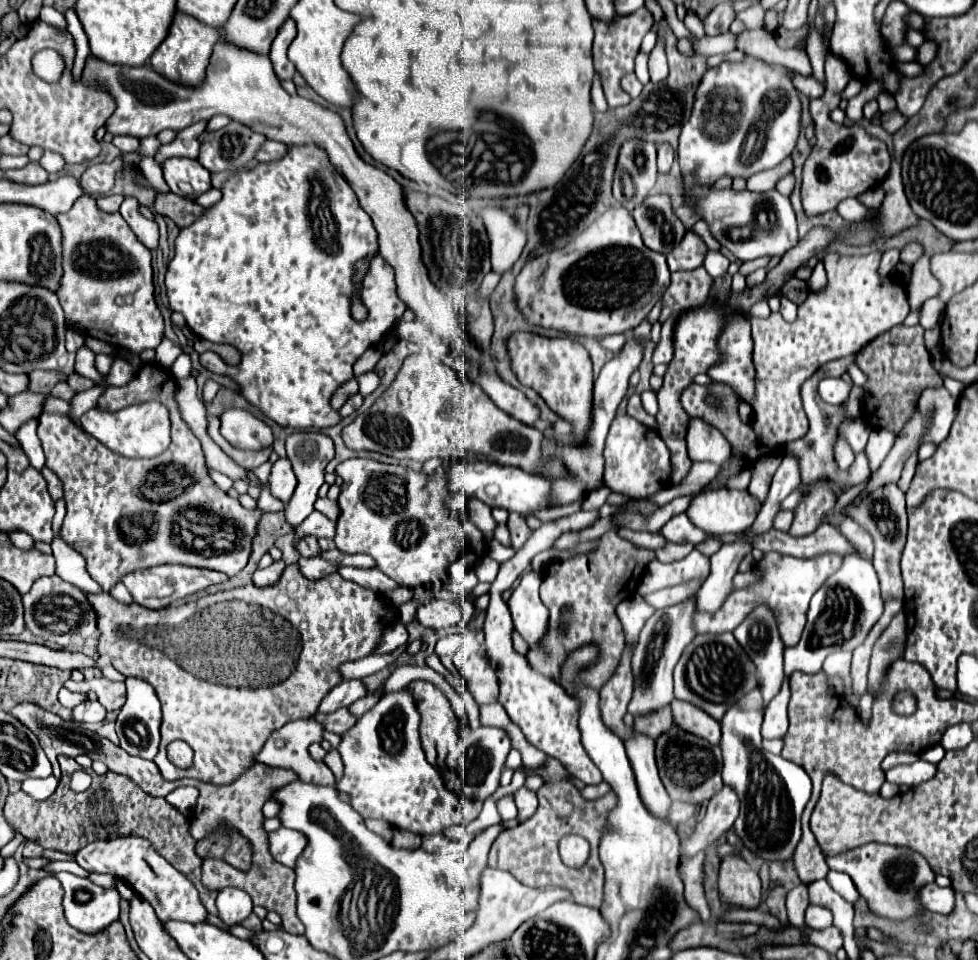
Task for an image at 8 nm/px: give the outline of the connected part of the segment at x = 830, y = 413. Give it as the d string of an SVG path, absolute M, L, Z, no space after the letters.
M849 356L849 358L839 358L839 360L833 360L833 362L827 362L823 364L815 374L806 380L801 387L801 398L803 403L803 410L809 418L809 432L805 438L793 442L787 446L787 452L795 452L799 456L799 467L801 474L801 482L803 484L814 483L823 477L828 477L839 486L839 488L845 488L845 486L857 486L861 482L865 482L869 478L869 468L867 468L867 458L865 458L865 452L857 454L853 466L847 470L847 472L841 472L835 462L833 462L833 444L835 444L835 430L841 422L839 418L839 406L829 406L829 404L823 404L823 400L818 395L817 387L819 382L827 376L841 376L845 374L847 366L855 362L855 356Z

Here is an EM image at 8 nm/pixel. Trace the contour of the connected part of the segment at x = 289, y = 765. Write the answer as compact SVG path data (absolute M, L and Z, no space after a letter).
M307 718L307 720L295 720L285 724L283 728L275 730L269 740L263 744L261 752L255 754L255 762L261 762L265 766L273 766L273 768L285 768L295 772L303 782L311 782L311 784L321 784L321 786L335 786L335 776L329 770L323 761L315 761L307 748L313 742L321 742L321 734L323 734L323 726L315 720L315 718Z

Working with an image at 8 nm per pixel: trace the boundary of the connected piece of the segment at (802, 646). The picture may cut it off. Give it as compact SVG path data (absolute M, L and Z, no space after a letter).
M845 558L843 568L829 576L829 580L811 598L807 626L799 644L785 648L785 676L793 672L817 674L823 660L839 650L855 650L867 638L873 624L883 614L883 600L879 594L879 580L869 560Z

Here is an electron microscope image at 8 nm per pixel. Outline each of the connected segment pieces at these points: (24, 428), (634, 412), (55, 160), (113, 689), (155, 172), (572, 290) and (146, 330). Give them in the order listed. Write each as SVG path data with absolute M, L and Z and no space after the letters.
M27 420L25 424L21 424L15 434L13 434L19 442L19 446L25 450L25 454L29 456L31 464L41 470L45 466L45 454L41 448L41 442L37 438L37 420Z
M633 394L633 396L629 398L629 404L627 404L627 414L629 414L629 416L633 416L635 420L639 420L641 424L647 424L649 428L657 428L655 418L653 418L653 416L649 416L649 414L643 410L639 394Z
M47 150L47 155L41 158L41 166L49 173L55 174L63 170L65 166L65 160L61 154L55 154L55 152L49 152Z
M95 678L95 680L85 680L87 692L93 690L97 694L97 700L107 708L107 710L119 710L125 704L125 684L123 682L111 682L107 678Z
M143 157L139 163L139 170L143 172L143 176L149 176L149 182L151 182L157 190L169 192L167 182L163 180L163 174L161 174L161 166L155 162L153 157Z
M615 208L607 210L565 248L527 262L515 280L515 298L531 324L603 338L639 326L667 286L669 268L665 256L643 244L625 208Z
M83 194L69 212L55 216L61 226L63 246L63 276L59 280L59 302L65 310L67 328L75 328L85 336L99 338L115 348L127 348L141 354L147 348L157 348L163 338L163 316L153 296L153 268L151 252L137 240L119 212L101 212L93 196Z

